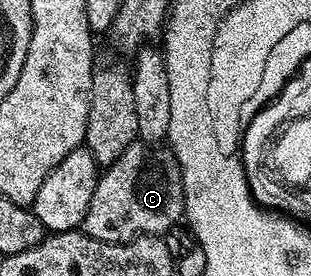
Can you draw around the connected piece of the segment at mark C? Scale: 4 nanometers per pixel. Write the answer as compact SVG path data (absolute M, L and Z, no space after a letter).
M141 142L128 146L116 162L105 165L98 187L81 226L81 231L92 238L109 244L127 244L138 236L169 233L183 223L186 195L182 168L169 147Z

